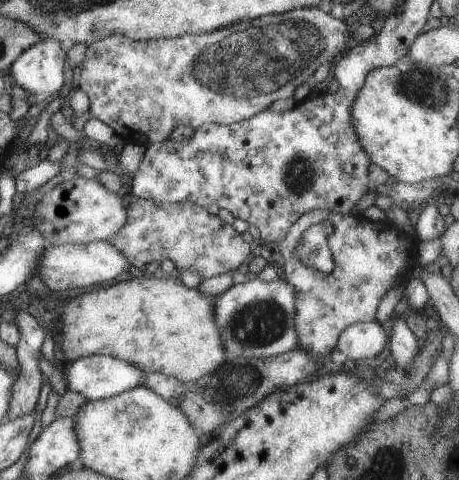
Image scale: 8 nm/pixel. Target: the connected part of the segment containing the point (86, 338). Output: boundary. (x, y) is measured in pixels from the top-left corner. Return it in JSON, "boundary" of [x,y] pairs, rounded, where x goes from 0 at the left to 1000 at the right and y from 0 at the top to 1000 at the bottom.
{"boundary":[[[383,569],[312,571],[235,600],[181,610],[133,638],[133,742],[137,750],[159,754],[198,740],[237,740],[292,758],[314,777],[346,777],[394,796],[423,796],[464,775],[488,748],[477,683],[464,667],[464,629],[471,623],[434,613],[429,598],[399,596]]]}

